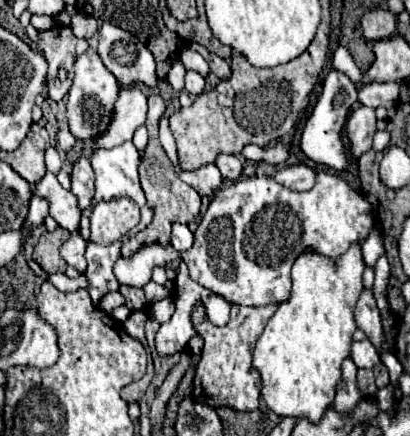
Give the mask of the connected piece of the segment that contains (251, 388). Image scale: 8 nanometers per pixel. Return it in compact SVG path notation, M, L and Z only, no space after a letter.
M276 304L232 306L230 322L222 328L210 324L200 312L194 316L194 328L204 338L202 358L194 376L194 398L214 408L230 406L234 410L256 410L260 398L260 374L252 366L252 350L266 322L276 312Z

